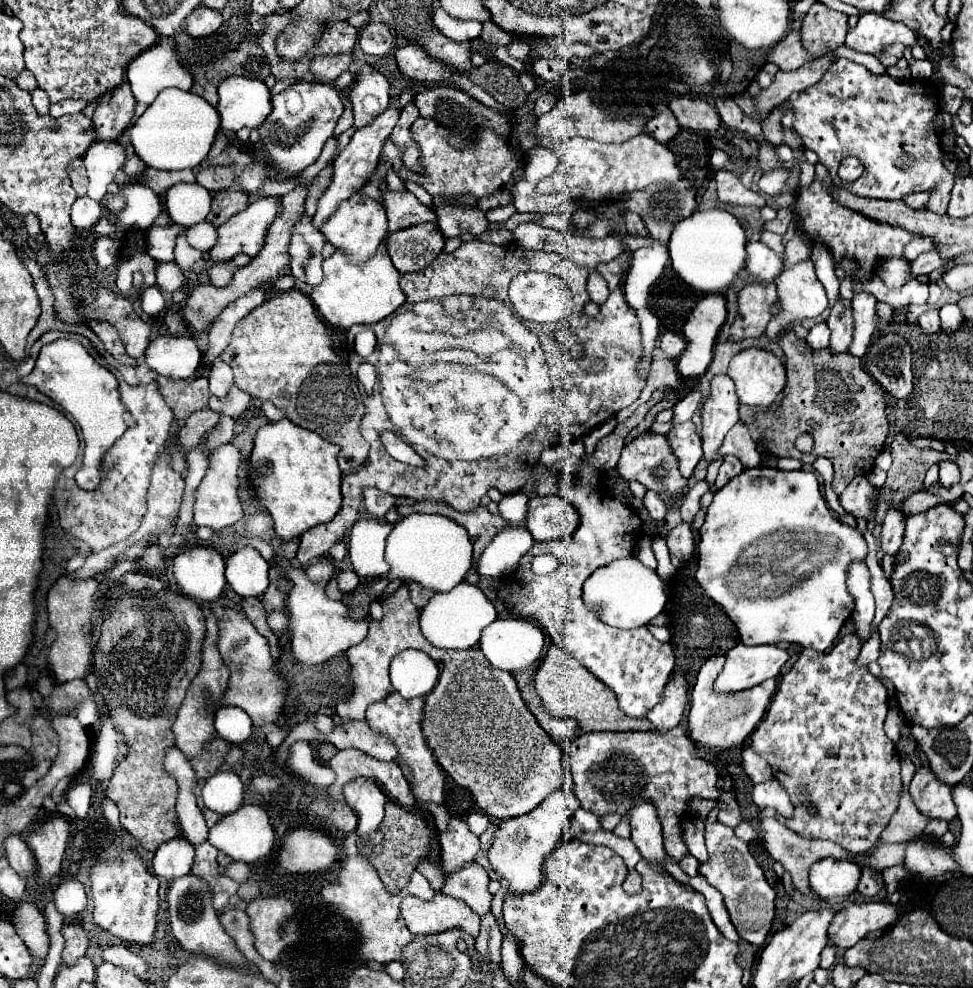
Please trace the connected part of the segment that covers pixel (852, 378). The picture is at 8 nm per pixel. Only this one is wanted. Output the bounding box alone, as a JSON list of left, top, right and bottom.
[755,327,889,495]

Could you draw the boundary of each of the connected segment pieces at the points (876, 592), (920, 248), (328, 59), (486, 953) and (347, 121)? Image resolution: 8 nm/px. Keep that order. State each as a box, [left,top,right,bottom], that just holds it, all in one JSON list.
[[863,529,893,627],[903,237,933,261],[311,51,353,85],[475,913,501,971],[339,89,353,133]]

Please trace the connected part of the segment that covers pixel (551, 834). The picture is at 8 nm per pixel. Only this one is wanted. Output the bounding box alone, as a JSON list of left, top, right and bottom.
[489,785,581,893]

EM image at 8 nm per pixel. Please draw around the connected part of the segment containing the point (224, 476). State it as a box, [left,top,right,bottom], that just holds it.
[193,443,243,531]

